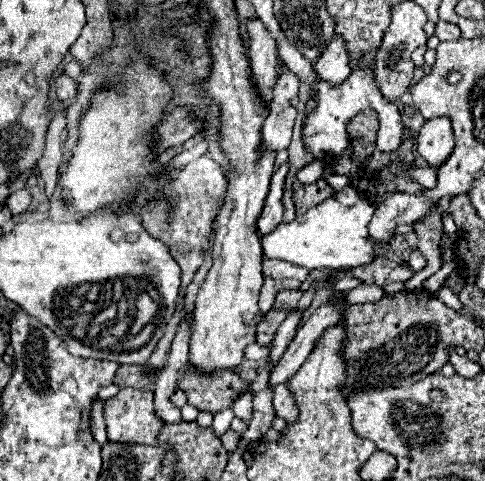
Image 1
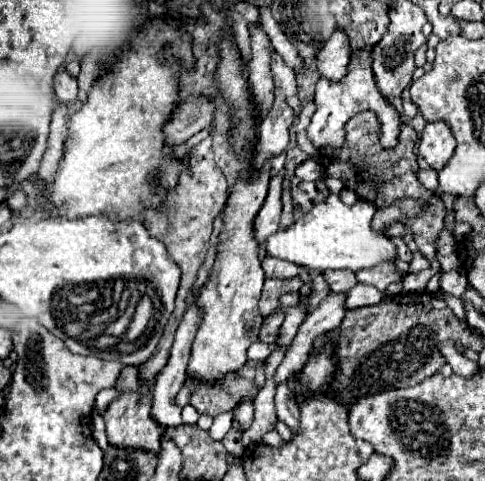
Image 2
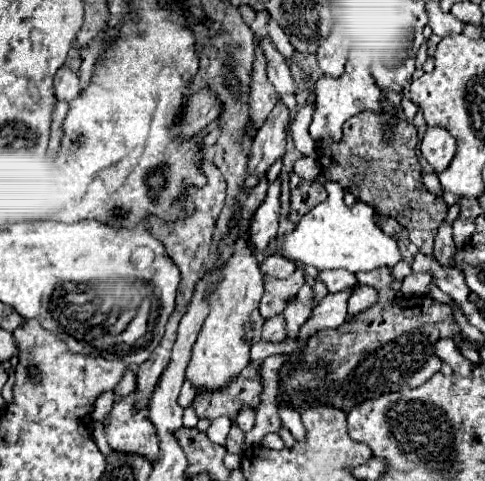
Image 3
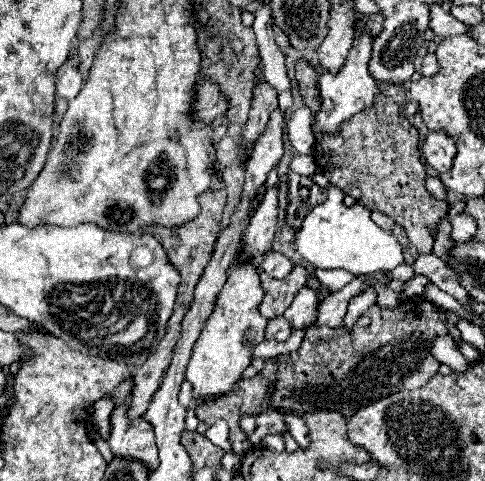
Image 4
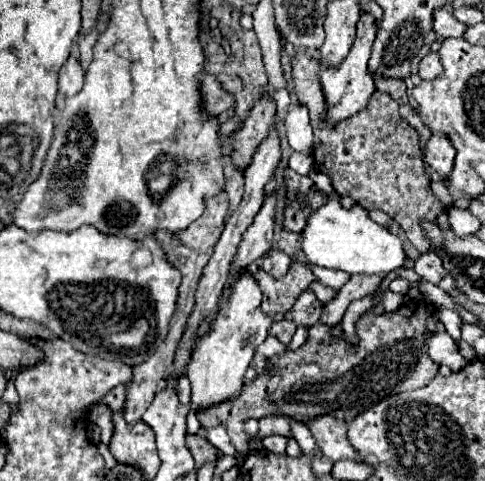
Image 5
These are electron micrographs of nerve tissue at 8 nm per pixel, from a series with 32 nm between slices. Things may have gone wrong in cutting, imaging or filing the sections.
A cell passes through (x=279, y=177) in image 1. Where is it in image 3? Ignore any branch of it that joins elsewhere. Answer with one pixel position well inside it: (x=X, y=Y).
(x=264, y=227)

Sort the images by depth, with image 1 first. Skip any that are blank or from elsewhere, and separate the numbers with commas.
1, 2, 3, 4, 5

